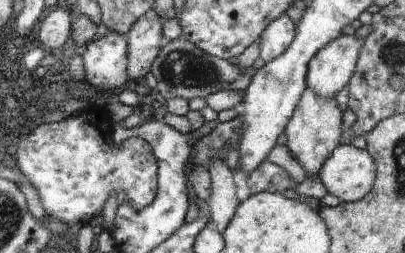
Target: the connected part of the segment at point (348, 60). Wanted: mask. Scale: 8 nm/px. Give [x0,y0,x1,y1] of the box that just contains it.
[306,34,364,99]

